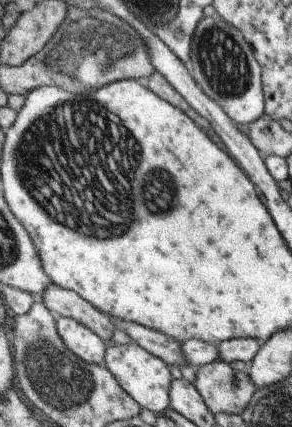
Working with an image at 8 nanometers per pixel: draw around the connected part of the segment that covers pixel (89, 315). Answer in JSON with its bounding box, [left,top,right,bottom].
[41,282,115,344]

